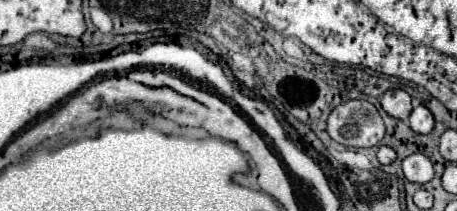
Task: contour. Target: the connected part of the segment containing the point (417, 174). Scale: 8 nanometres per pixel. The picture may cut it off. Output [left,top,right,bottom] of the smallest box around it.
[402,153,434,183]

